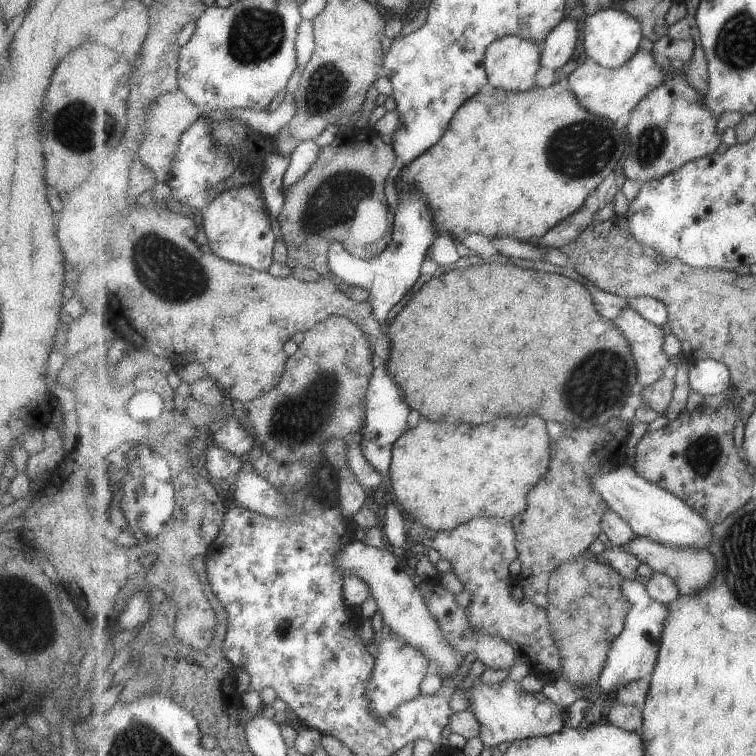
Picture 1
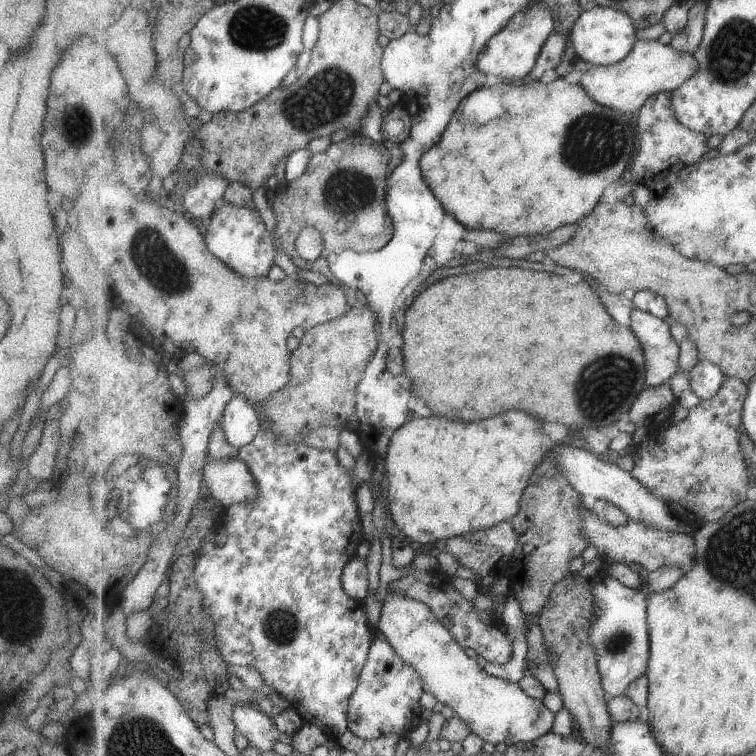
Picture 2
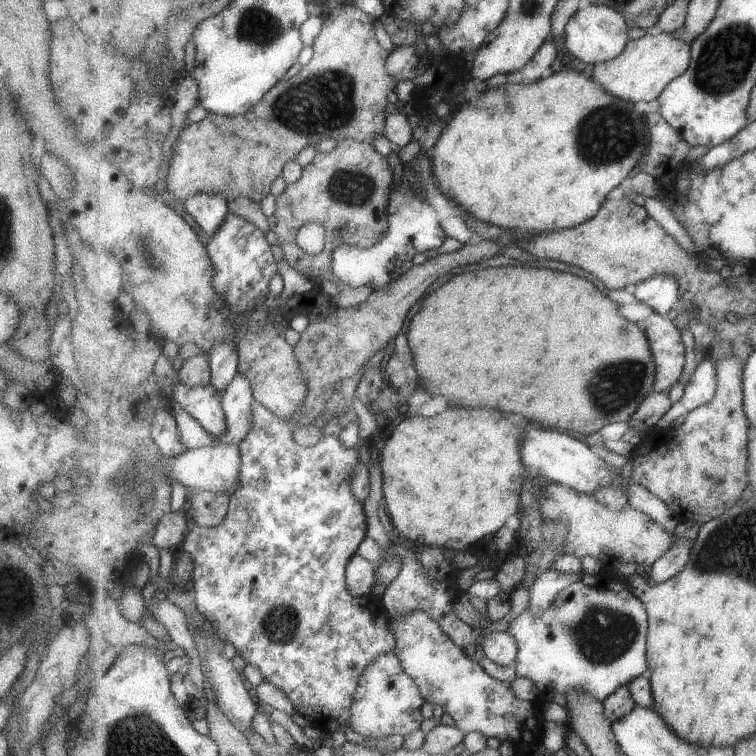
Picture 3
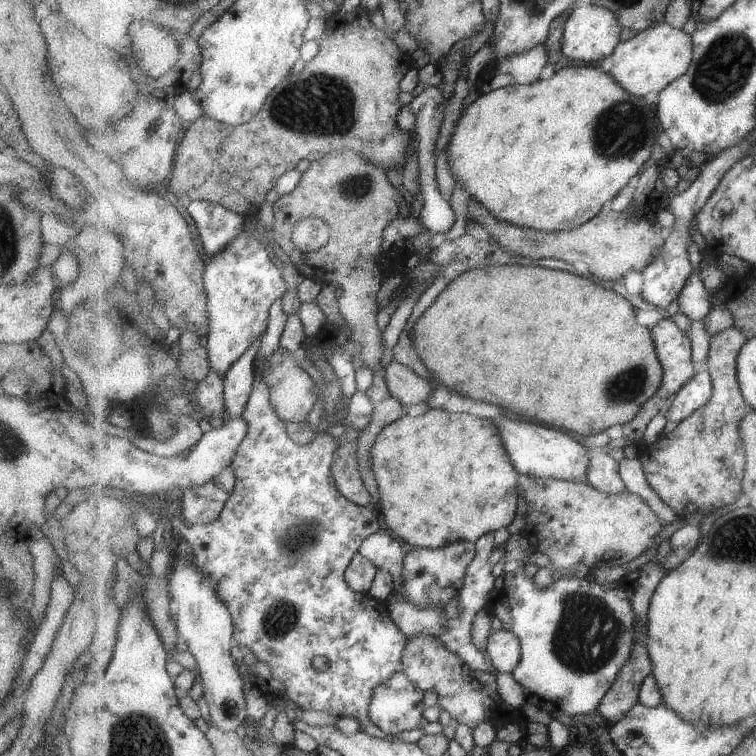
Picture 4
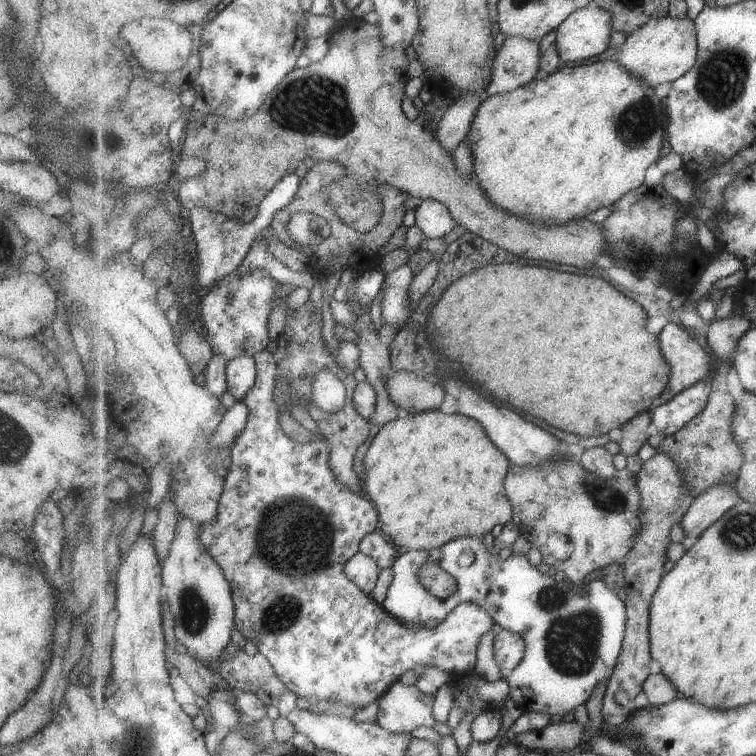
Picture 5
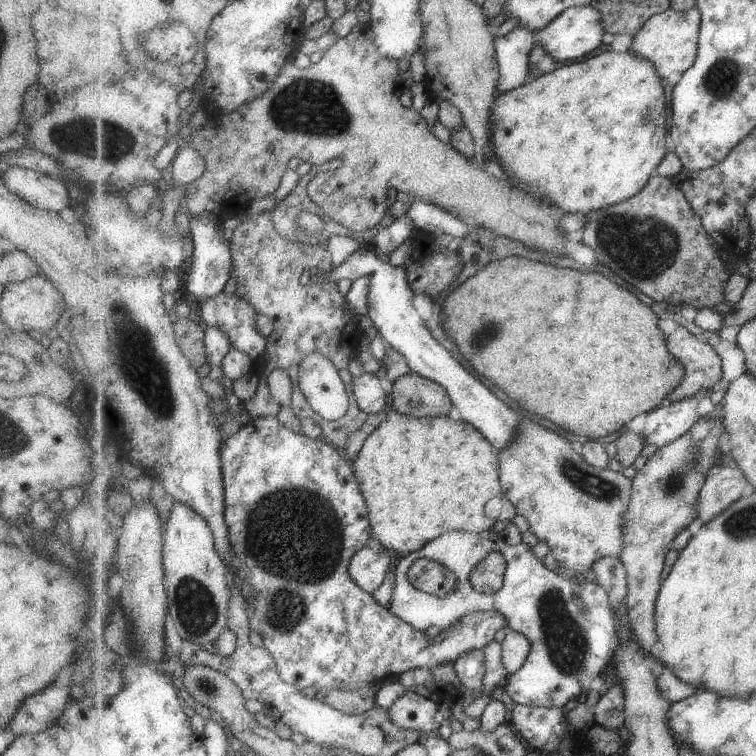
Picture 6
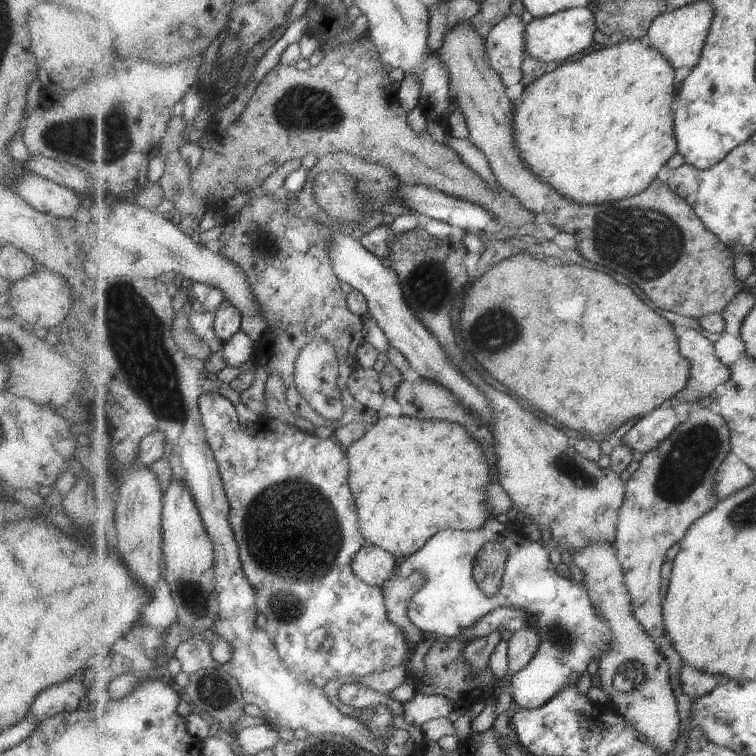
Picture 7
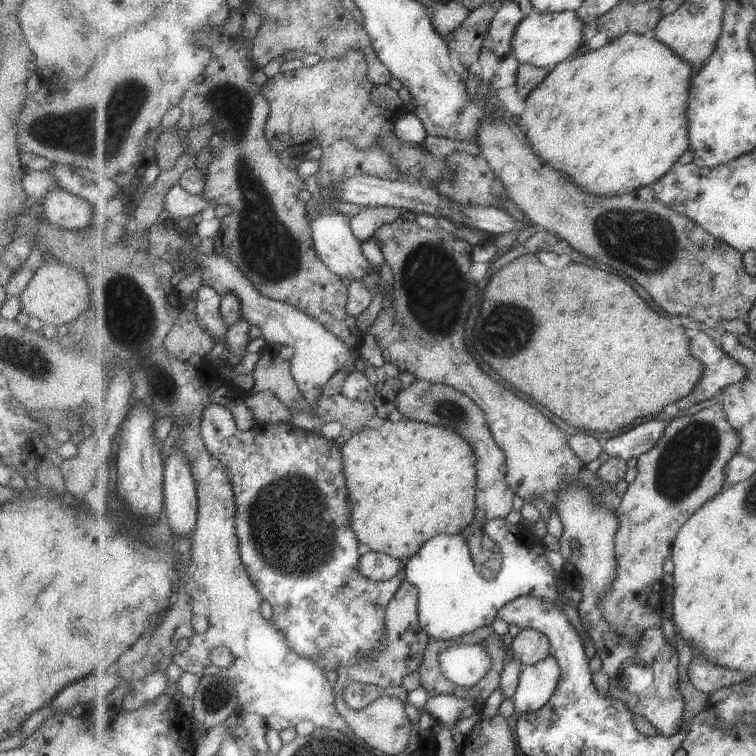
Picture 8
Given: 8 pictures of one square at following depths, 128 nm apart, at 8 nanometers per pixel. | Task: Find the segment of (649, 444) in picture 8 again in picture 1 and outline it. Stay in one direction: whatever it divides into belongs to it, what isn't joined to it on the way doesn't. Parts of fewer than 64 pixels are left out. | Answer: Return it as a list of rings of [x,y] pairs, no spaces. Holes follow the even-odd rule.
[[[703,359],[690,366],[690,385],[703,396],[717,396],[733,388],[729,366],[715,359]]]

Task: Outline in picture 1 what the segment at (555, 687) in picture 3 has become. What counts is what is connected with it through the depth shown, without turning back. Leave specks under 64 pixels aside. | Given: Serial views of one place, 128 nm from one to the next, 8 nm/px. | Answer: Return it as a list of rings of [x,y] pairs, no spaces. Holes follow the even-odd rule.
[[[627,580],[623,584],[623,596],[627,596],[627,602],[631,604],[626,627],[611,644],[609,658],[602,670],[600,683],[602,693],[609,696],[621,690],[623,686],[627,686],[632,680],[651,676],[659,662],[659,652],[662,651],[663,628],[666,627],[667,616],[671,614],[668,606],[656,601],[650,595],[647,586],[641,582]]]

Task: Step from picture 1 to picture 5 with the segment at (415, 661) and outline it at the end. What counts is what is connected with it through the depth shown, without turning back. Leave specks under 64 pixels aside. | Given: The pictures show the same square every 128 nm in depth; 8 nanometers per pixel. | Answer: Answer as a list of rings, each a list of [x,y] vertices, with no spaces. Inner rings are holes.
[[[400,681],[381,696],[377,721],[381,728],[392,733],[412,733],[421,727],[435,724],[435,696],[421,692],[417,685]]]

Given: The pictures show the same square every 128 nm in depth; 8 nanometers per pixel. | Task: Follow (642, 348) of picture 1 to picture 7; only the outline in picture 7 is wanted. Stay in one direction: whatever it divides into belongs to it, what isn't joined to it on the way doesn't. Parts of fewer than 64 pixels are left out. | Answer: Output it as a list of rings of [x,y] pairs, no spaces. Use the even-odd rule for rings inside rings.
[[[689,328],[683,332],[679,352],[691,360],[691,378],[687,386],[669,400],[672,407],[681,402],[697,402],[732,377],[732,368],[717,356],[715,343],[697,330]]]

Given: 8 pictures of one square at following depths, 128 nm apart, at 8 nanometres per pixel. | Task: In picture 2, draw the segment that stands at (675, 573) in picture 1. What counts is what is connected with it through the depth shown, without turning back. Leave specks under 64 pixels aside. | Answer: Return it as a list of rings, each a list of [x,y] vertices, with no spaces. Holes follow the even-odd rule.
[[[593,510],[583,512],[583,532],[587,534],[587,540],[590,541],[589,546],[595,546],[600,554],[606,556],[611,562],[636,562],[649,572],[667,566],[679,566],[683,574],[691,572],[691,568],[695,566],[697,542],[694,535],[659,530],[655,526],[631,519],[625,526],[613,526],[601,520]]]

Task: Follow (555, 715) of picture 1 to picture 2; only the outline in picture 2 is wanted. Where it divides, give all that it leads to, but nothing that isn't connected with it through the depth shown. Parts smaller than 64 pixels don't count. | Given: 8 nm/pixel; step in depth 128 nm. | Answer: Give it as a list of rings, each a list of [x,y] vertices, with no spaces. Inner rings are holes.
[[[388,588],[388,596],[381,608],[377,631],[387,636],[387,640],[390,640],[393,648],[399,652],[403,660],[407,660],[407,664],[411,664],[419,672],[419,676],[423,678],[424,690],[436,698],[438,705],[450,706],[453,714],[465,720],[472,732],[485,742],[491,742],[495,746],[503,742],[510,747],[512,744],[531,742],[551,733],[555,712],[547,708],[544,700],[529,696],[519,682],[490,675],[484,668],[481,668],[476,659],[467,656],[467,652],[459,644],[454,633],[439,620],[438,615],[427,604],[405,596],[405,594],[395,594],[391,592],[391,588]]]

